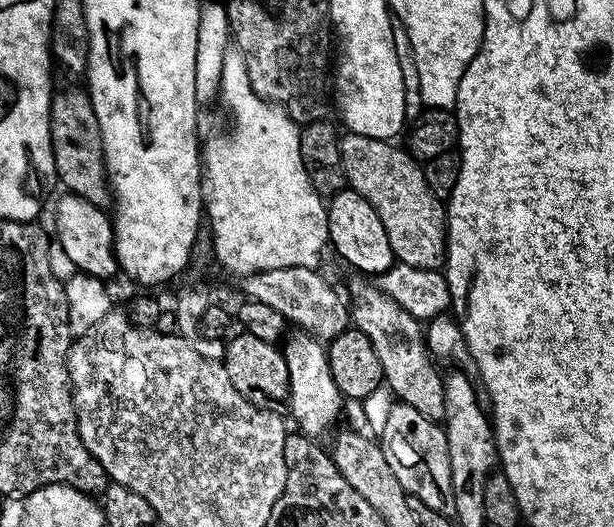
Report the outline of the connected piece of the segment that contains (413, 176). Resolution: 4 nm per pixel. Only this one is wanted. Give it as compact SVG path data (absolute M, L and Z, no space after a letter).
M345 133L341 135L341 156L345 169L345 182L354 191L358 191L364 199L379 213L379 221L383 221L383 229L387 233L387 241L393 250L394 260L406 263L415 269L431 269L436 271L445 266L445 221L446 204L430 189L425 180L424 166L409 154L404 146L396 147L393 141Z

